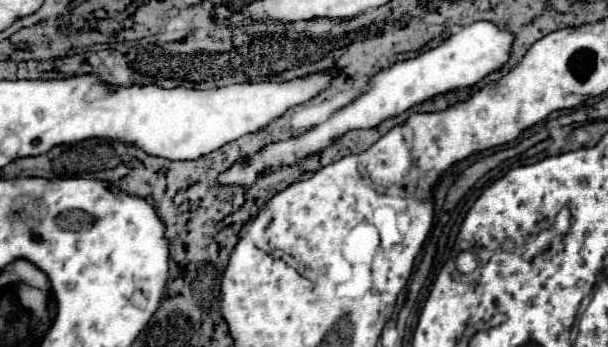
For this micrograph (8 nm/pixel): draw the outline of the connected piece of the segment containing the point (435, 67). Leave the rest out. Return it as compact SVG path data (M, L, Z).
M475 22L471 26L465 26L461 32L451 34L441 46L431 48L427 52L417 54L415 58L409 58L405 62L397 62L387 70L381 70L371 78L369 90L365 90L359 98L355 98L349 106L333 114L327 122L311 128L307 134L299 138L289 138L285 142L269 144L261 152L257 152L249 162L235 164L227 172L219 174L219 184L239 184L249 186L255 182L257 174L261 174L265 168L279 168L285 164L293 164L309 154L315 154L323 148L327 148L335 136L345 134L353 128L373 128L385 118L397 116L405 110L409 110L413 104L419 104L423 100L429 100L435 94L445 94L455 88L473 86L487 74L501 70L501 66L509 58L513 36L507 30L497 28L493 22Z

